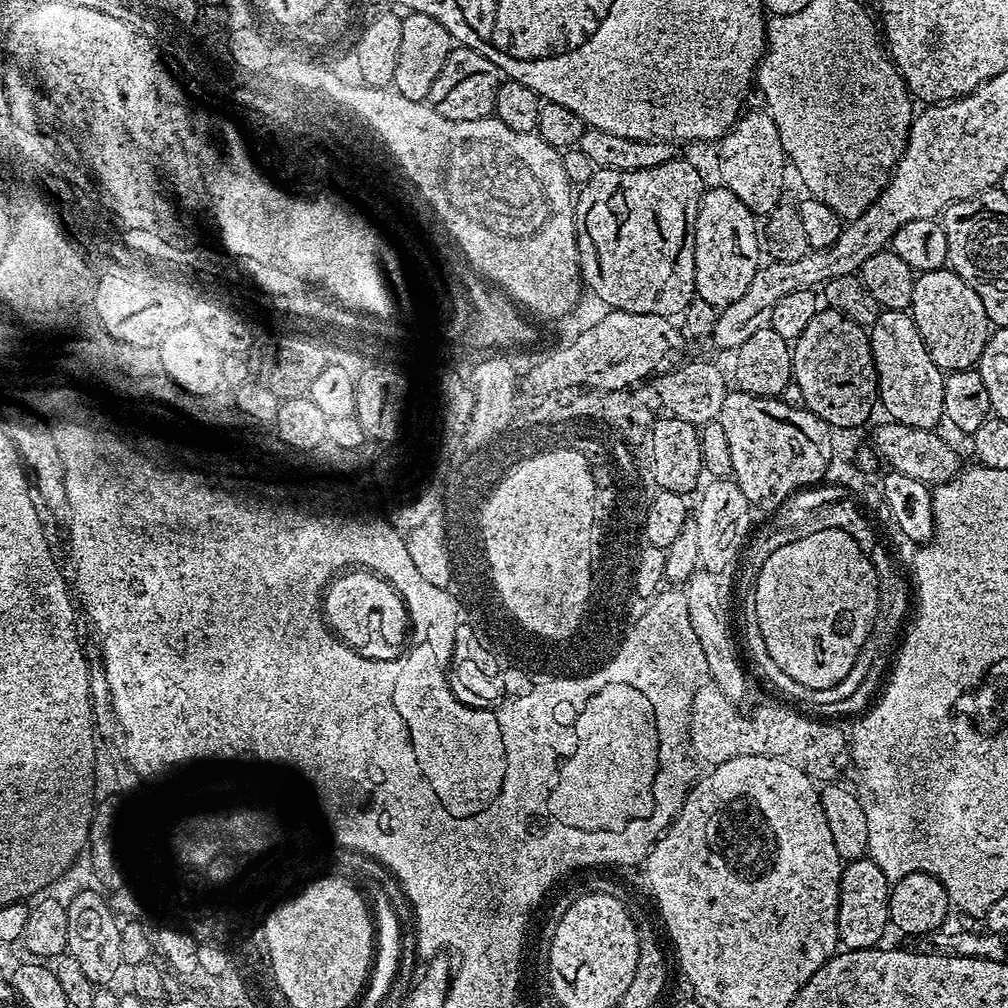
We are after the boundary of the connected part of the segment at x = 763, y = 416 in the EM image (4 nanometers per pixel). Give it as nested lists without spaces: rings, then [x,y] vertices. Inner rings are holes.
[[[732,390],[729,391],[726,407],[726,420],[728,416],[728,456],[732,459],[732,468],[734,479],[739,484],[740,489],[746,494],[746,498],[751,500],[753,505],[764,508],[771,508],[776,510],[789,496],[795,495],[801,489],[807,489],[809,486],[816,486],[821,483],[829,475],[830,465],[832,463],[832,450],[834,447],[833,429],[826,423],[824,419],[816,415],[815,412],[809,410],[807,407],[796,407],[788,405],[787,402],[781,398],[773,398],[770,396],[755,396],[745,390]]]

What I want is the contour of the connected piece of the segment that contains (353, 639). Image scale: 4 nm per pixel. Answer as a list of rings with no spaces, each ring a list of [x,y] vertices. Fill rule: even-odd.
[[[356,568],[344,572],[342,578],[330,578],[330,582],[326,584],[322,590],[322,598],[326,598],[324,602],[324,610],[330,616],[330,622],[334,626],[334,630],[338,632],[338,638],[346,638],[348,646],[355,648],[367,648],[375,645],[376,640],[383,634],[384,628],[388,632],[392,632],[395,628],[400,628],[404,624],[404,619],[408,616],[408,606],[403,598],[399,596],[397,589],[388,582],[376,582],[380,584],[371,584],[370,573],[367,568]]]

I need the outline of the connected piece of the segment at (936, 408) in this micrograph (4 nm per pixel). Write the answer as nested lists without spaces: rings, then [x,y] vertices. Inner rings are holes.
[[[884,310],[875,317],[876,325],[870,328],[870,336],[876,345],[873,359],[879,371],[888,379],[888,389],[882,392],[882,408],[893,421],[912,427],[935,429],[936,423],[945,419],[944,392],[946,376],[928,346],[916,321],[904,310]]]

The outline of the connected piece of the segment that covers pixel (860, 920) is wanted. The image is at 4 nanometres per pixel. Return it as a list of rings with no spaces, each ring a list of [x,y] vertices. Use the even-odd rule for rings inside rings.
[[[871,858],[851,861],[844,869],[840,883],[840,939],[848,950],[874,948],[890,928],[892,889],[886,874]]]

